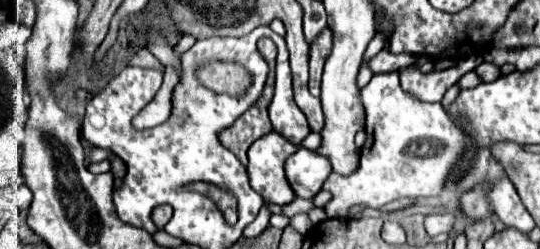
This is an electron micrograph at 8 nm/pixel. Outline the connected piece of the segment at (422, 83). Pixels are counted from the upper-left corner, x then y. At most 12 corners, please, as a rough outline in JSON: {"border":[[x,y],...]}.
{"border":[[483,56],[461,58],[457,66],[421,74],[399,70],[401,88],[419,102],[441,102],[449,86],[475,70]]}

